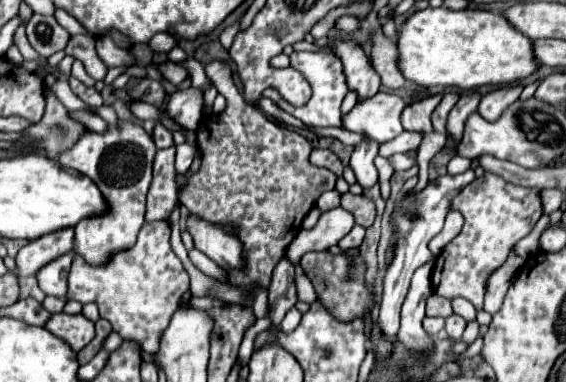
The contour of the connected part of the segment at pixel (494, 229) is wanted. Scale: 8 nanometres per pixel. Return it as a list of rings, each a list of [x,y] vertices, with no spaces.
[[[485,171],[451,201],[449,209],[459,211],[465,223],[461,233],[449,245],[445,245],[435,261],[433,289],[447,299],[465,297],[475,305],[477,311],[481,311],[487,277],[505,263],[511,247],[523,239],[543,215],[539,189],[513,185],[501,175]]]

